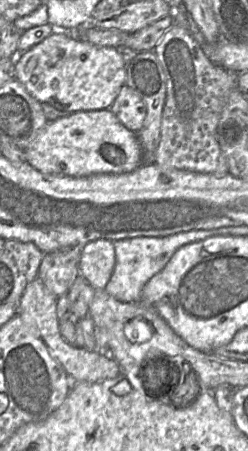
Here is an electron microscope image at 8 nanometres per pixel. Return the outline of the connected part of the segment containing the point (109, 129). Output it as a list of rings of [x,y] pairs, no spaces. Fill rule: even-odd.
[[[110,109],[79,111],[49,121],[33,143],[23,149],[27,162],[45,174],[85,177],[93,174],[123,174],[143,163],[136,133],[127,129]]]

